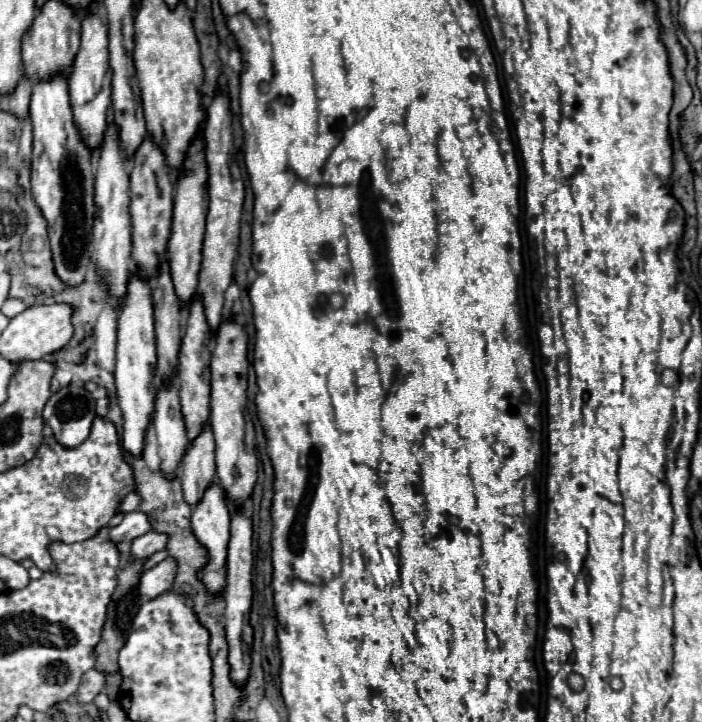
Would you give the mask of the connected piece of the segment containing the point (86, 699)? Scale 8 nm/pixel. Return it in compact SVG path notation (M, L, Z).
M89 669L83 679L81 679L81 687L77 691L77 697L79 697L79 703L91 703L105 687L105 671L99 671L99 669Z

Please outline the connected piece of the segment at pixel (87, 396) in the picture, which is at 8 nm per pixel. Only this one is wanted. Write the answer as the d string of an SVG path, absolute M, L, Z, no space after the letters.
M67 385L51 395L43 419L61 445L77 447L91 433L95 399L83 385Z

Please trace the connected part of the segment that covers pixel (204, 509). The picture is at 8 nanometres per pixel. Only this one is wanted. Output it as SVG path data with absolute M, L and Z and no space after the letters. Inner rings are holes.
M213 481L201 501L193 507L193 515L191 515L191 525L193 525L193 531L197 535L197 539L201 541L201 545L209 551L209 565L199 571L199 579L211 589L211 591L223 591L223 571L221 567L225 565L225 555L227 555L227 541L229 541L229 521L231 521L231 513L229 513L229 499L225 499L225 491L221 491L221 485L217 481Z

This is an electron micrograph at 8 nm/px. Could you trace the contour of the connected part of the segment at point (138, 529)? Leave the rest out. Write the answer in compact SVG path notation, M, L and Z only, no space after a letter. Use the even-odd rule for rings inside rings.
M131 511L123 517L123 521L117 527L111 529L109 535L113 535L113 541L121 543L121 541L133 541L151 529L153 529L153 525L143 511Z

